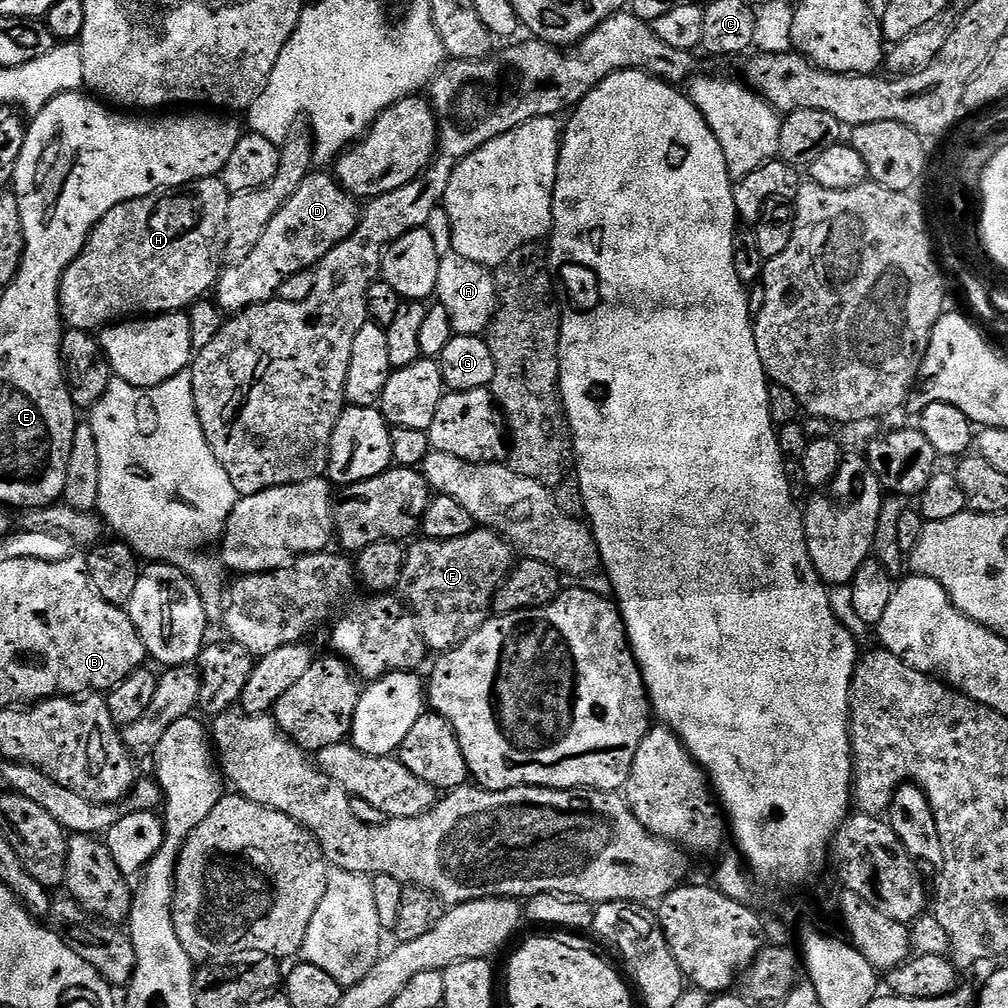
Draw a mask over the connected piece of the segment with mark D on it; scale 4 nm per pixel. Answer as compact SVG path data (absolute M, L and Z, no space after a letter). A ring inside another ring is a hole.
M324 170L309 172L302 186L294 190L286 206L274 214L274 222L266 226L266 234L262 234L258 246L254 246L254 254L237 264L228 264L221 271L214 289L216 305L225 314L235 314L273 299L286 278L315 269L320 260L326 258L334 246L338 246L338 242L350 238L360 223L361 211L357 197L349 194L336 181L335 175L328 173L327 176Z

